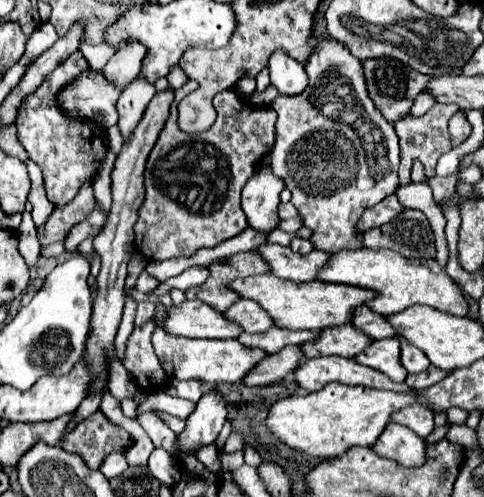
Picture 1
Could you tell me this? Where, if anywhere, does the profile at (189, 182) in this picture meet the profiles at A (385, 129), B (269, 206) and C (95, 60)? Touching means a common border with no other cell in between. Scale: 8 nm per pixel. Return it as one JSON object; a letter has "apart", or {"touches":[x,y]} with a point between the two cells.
{"A":{"touches":[274,127]},"B":{"touches":[240,195]},"C":"apart"}

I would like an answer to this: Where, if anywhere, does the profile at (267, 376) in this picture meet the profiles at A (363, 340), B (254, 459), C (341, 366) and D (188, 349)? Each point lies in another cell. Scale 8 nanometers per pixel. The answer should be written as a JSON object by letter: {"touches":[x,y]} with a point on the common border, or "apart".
{"A":{"touches":[302,352]},"B":"apart","C":{"touches":[298,364]},"D":{"touches":[251,367]}}

